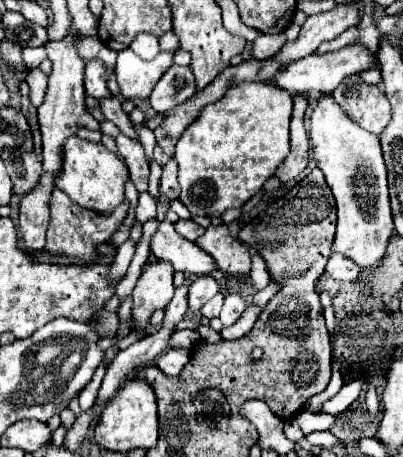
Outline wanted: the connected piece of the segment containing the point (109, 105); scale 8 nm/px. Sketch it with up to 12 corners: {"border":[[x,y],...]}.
{"border":[[123,97],[99,99],[105,119],[121,133],[137,139],[129,115],[121,109]]}

